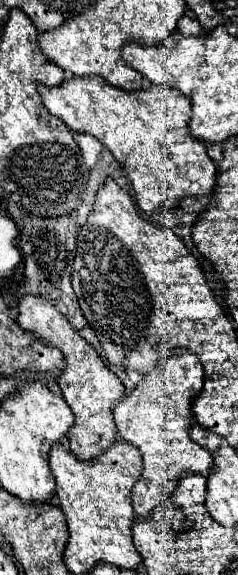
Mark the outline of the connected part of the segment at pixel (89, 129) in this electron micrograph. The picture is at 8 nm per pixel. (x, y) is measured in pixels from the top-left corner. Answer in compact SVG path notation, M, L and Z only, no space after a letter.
M89 76L89 78L69 78L55 90L39 86L39 94L43 98L45 108L53 116L63 120L71 132L95 136L115 156L115 160L127 172L137 196L137 204L143 212L151 214L161 206L179 206L181 200L185 198L213 194L217 182L217 168L213 160L207 156L203 142L189 136L187 124L191 118L191 102L183 98L177 90L153 84L149 90L125 92L111 86L101 76Z

